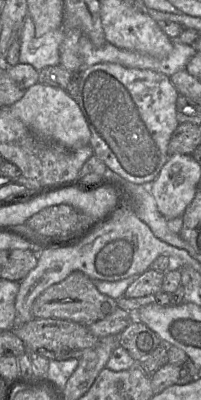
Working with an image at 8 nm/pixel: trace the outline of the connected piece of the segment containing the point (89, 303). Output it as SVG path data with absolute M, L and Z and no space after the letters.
M81 271L72 272L60 283L50 286L33 303L33 318L68 320L82 325L100 321L114 313L117 301L100 293L93 280Z

